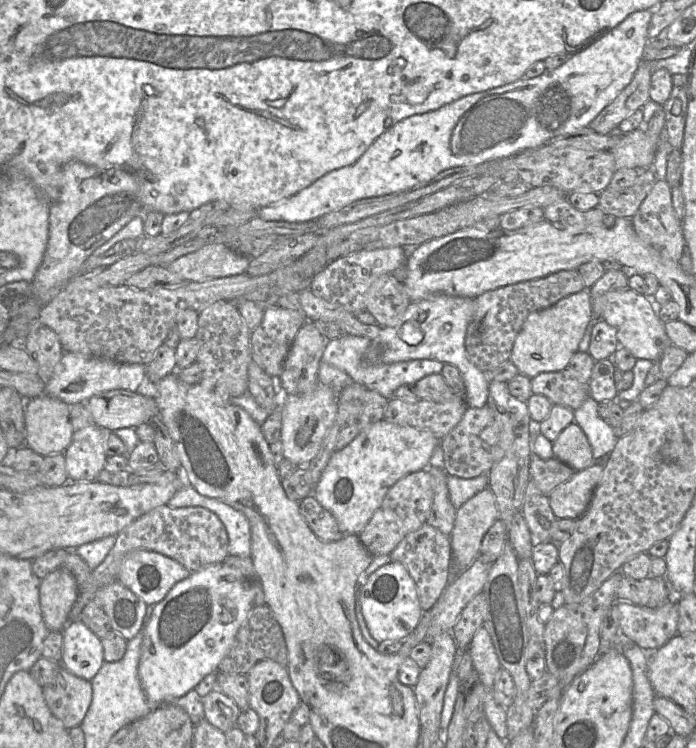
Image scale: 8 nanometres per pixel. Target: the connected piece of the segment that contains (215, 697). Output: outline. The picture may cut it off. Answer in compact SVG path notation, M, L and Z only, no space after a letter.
M214 688L202 698L204 718L219 730L226 732L237 727L240 713L234 701L219 690Z

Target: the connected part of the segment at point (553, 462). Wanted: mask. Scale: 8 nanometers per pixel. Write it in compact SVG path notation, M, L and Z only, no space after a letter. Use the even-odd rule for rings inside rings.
M531 452L529 474L537 488L545 495L568 481L576 471L557 457L542 459Z

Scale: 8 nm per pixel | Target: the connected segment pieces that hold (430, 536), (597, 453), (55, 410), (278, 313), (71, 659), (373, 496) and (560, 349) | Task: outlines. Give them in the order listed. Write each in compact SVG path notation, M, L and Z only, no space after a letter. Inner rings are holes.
M424 523L418 530L409 533L392 551L393 562L402 563L413 578L423 611L431 610L452 581L452 551L450 535Z
M589 396L578 409L574 410L574 422L586 434L594 461L612 452L618 440L614 429L599 416L598 404Z
M43 394L29 400L25 423L27 446L43 457L64 454L72 441L70 406L55 397Z
M278 304L263 310L263 319L250 334L252 358L267 374L279 377L299 329L306 322L303 313Z
M69 621L62 630L61 665L69 672L91 680L104 662L101 639L82 621Z
M383 419L361 431L350 444L332 454L320 480L313 487L312 495L335 517L343 534L359 535L380 507L388 490L404 476L426 469L434 449L440 443L441 440L429 430L402 426Z
M587 289L564 297L549 308L530 313L515 339L510 361L529 378L567 368L591 318L592 299Z

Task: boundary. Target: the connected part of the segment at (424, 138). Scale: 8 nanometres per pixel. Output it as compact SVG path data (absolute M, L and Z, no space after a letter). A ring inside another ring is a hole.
M647 9L632 13L585 49L570 55L564 64L554 70L545 70L534 78L519 79L472 93L438 109L401 120L380 135L354 164L333 170L297 193L260 208L257 216L265 221L314 221L360 199L399 193L425 185L446 169L508 158L528 149L536 149L555 137L588 127L632 81L649 42L648 28L653 11Z

